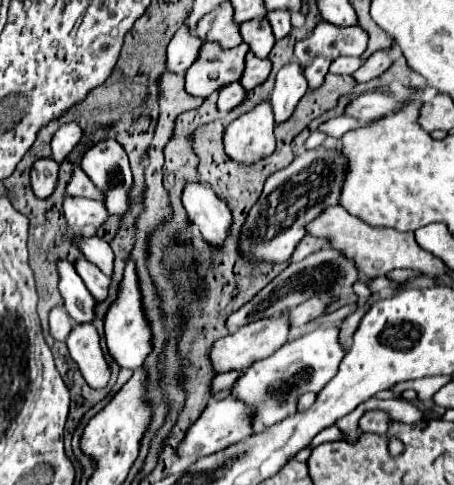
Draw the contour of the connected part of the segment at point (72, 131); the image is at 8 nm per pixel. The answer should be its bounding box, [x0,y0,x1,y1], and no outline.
[51,123,83,163]

